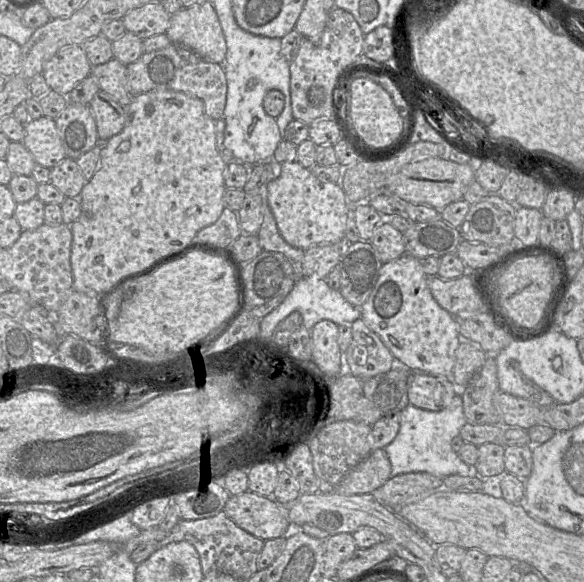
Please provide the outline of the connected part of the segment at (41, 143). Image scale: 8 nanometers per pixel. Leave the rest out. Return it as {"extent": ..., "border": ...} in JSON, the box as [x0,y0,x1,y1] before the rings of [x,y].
{"extent":[24,116,66,169],"border":[[[41,116],[24,125],[24,146],[33,156],[36,164],[49,169],[61,163],[66,156],[55,119]]]}

